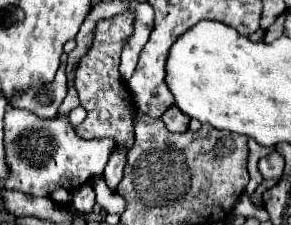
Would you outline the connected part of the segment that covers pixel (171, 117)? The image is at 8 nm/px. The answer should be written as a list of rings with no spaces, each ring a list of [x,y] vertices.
[[[176,105],[170,107],[160,119],[162,119],[164,125],[168,127],[168,131],[174,131],[174,133],[184,133],[184,131],[188,131],[190,117],[186,117],[186,113],[182,113]]]

